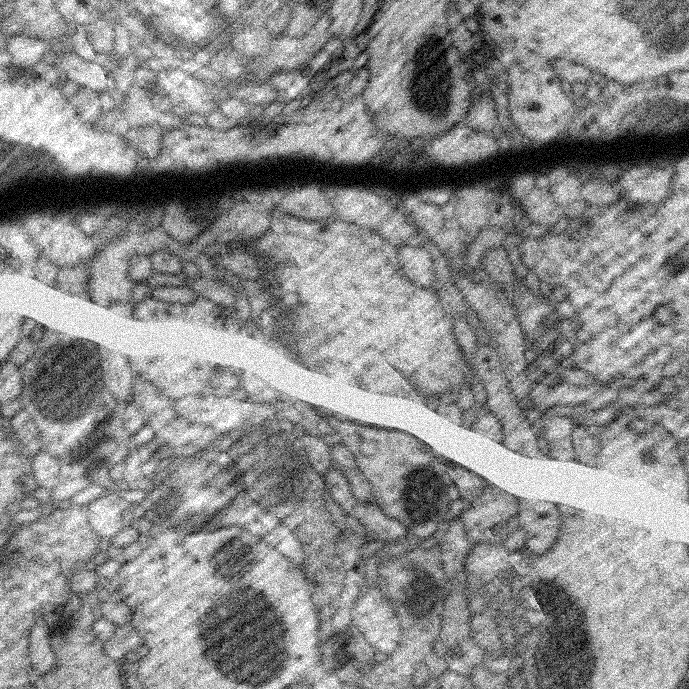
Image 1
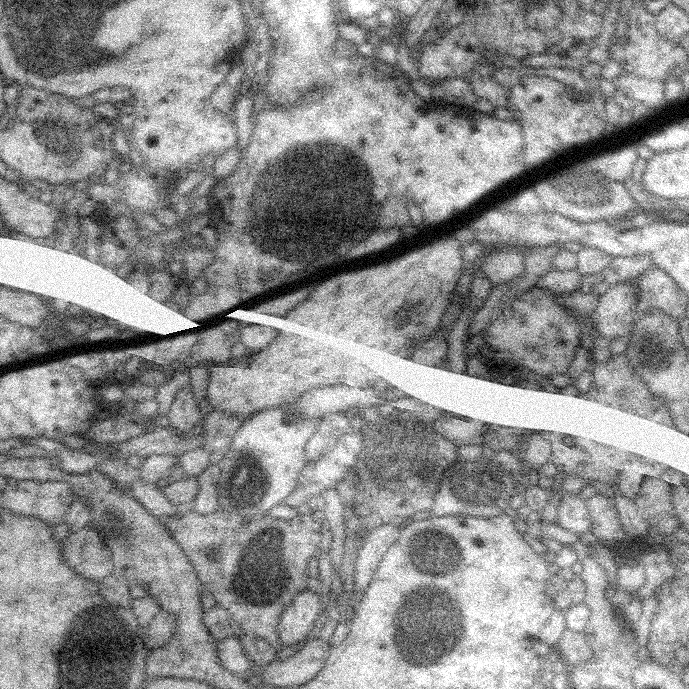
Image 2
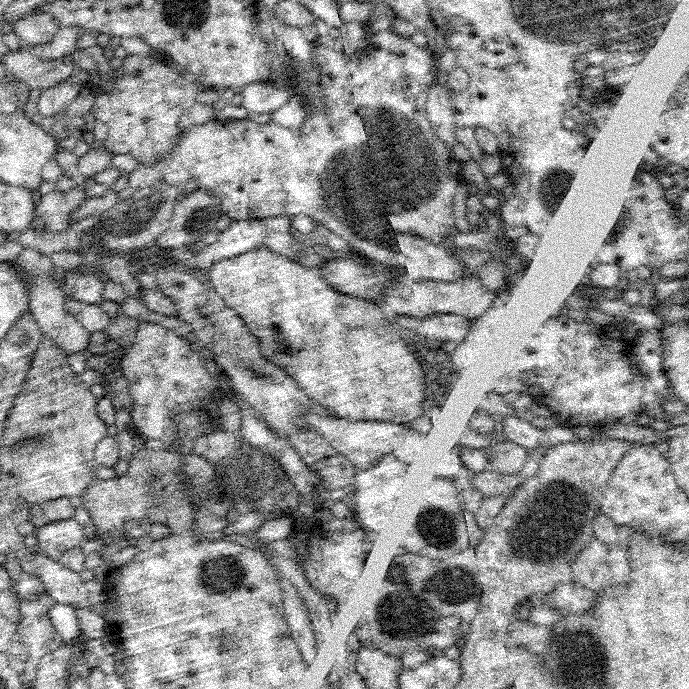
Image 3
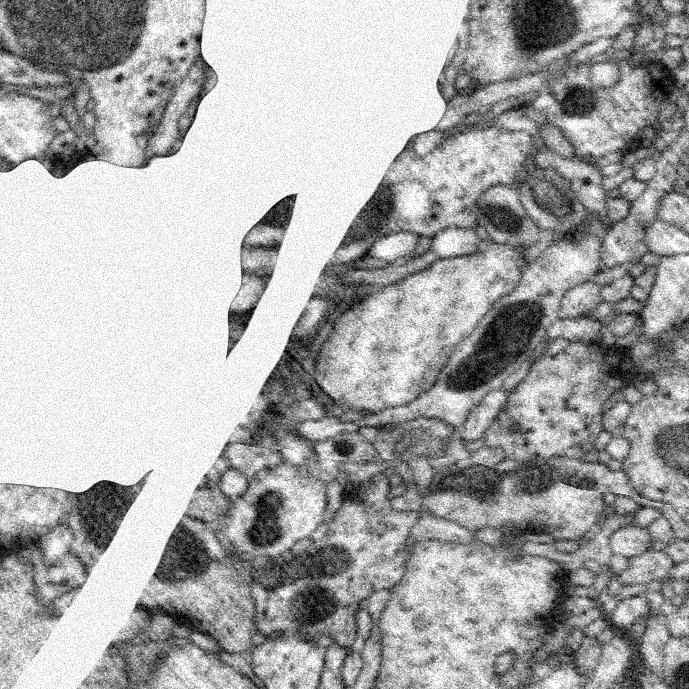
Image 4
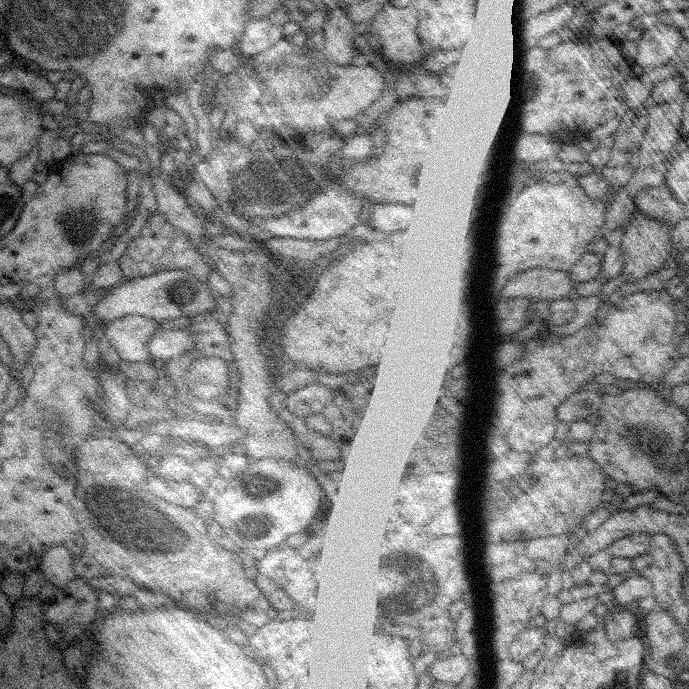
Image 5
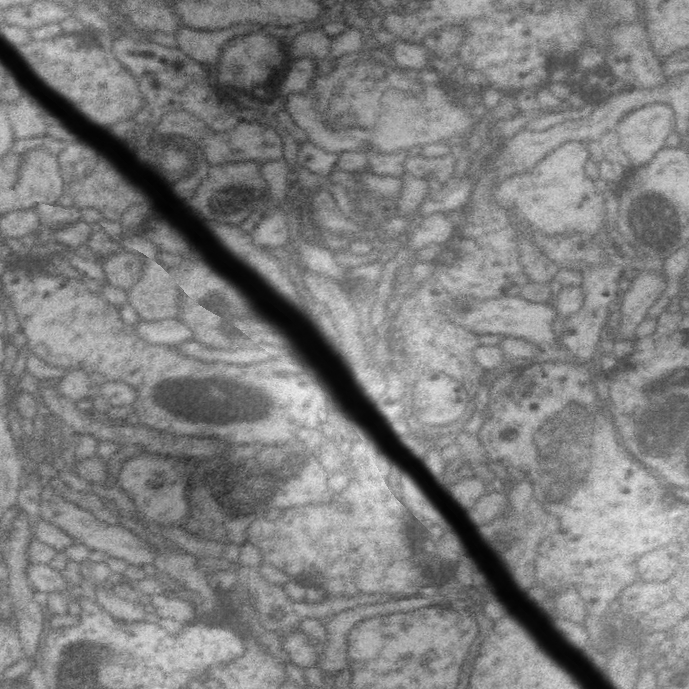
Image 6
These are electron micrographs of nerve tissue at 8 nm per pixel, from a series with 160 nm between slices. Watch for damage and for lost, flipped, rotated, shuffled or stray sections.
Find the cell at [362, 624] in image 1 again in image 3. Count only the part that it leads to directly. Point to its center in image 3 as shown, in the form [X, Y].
[378, 670]

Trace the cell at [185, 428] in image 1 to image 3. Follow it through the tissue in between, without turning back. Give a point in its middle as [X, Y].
[215, 447]

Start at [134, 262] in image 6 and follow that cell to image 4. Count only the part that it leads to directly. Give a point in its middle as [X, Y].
[580, 299]

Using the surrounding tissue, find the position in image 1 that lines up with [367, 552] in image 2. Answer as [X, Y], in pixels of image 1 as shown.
[304, 568]

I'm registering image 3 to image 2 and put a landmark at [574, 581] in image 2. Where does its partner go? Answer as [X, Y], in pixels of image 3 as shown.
[76, 588]

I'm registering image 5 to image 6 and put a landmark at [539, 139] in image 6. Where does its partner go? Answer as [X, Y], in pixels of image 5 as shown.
[112, 132]

